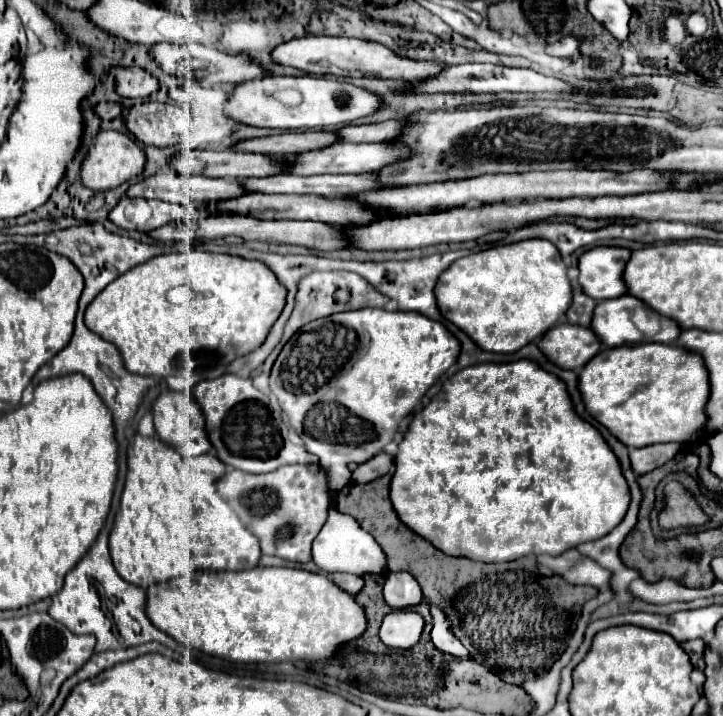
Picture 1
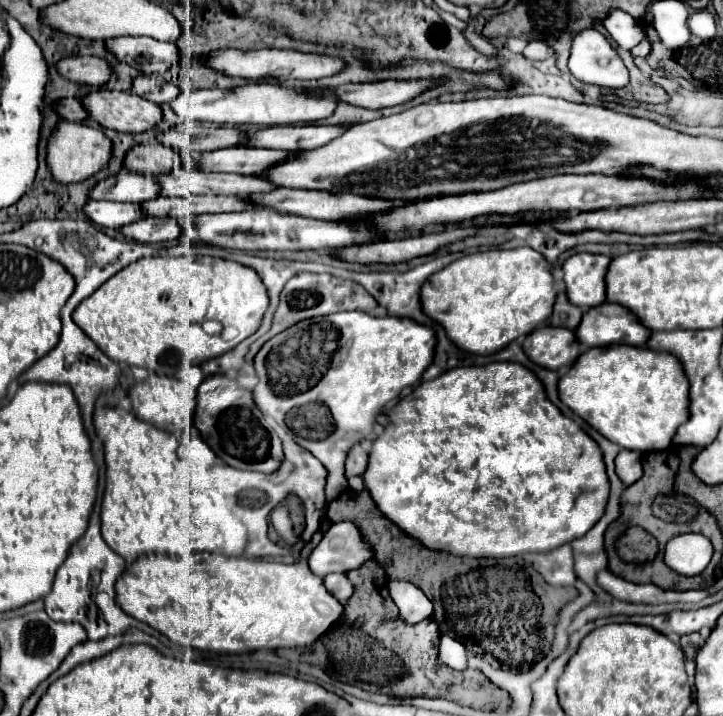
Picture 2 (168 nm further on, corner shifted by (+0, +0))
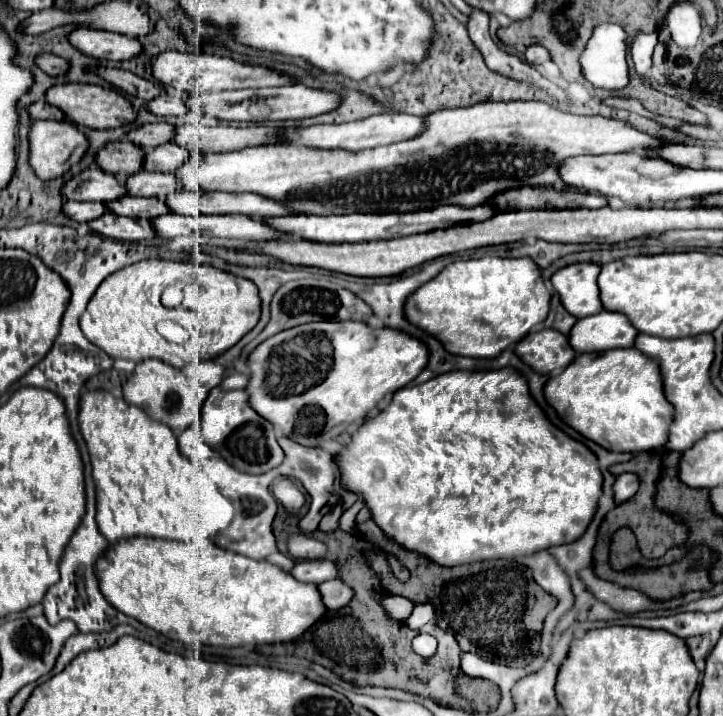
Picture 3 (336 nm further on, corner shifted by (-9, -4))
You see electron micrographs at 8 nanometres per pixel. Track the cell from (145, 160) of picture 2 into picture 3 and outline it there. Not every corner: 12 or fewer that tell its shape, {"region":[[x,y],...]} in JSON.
{"region":[[122,139],[94,161],[104,173],[128,177],[142,169],[144,151]]}

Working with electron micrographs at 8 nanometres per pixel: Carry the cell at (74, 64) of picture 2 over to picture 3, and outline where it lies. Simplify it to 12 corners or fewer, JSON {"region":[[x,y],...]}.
{"region":[[40,53],[34,63],[48,75],[68,71],[68,63],[52,53]]}

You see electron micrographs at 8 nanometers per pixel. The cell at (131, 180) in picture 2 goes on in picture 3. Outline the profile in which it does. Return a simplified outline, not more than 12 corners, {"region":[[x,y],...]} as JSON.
{"region":[[98,167],[62,185],[66,201],[114,201],[122,181]]}

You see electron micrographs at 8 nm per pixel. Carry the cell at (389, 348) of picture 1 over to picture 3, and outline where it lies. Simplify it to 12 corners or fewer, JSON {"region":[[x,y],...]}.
{"region":[[306,323],[248,355],[252,409],[318,447],[426,367],[426,345]]}

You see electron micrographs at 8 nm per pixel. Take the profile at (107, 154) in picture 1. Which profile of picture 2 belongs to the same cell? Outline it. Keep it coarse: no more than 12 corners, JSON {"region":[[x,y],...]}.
{"region":[[61,121],[47,149],[51,173],[79,183],[103,171],[113,143],[101,129]]}

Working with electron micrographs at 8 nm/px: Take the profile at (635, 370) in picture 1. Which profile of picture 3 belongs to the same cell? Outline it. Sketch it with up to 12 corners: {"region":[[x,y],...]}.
{"region":[[634,347],[576,355],[544,397],[616,453],[660,449],[672,419]]}

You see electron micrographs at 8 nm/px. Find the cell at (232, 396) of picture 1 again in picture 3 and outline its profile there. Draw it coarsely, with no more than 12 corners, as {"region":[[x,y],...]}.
{"region":[[210,389],[204,441],[242,473],[284,461],[244,391]]}

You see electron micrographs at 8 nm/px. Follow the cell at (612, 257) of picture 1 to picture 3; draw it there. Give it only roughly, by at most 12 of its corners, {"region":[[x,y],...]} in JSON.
{"region":[[594,263],[558,269],[550,281],[576,319],[602,309]]}

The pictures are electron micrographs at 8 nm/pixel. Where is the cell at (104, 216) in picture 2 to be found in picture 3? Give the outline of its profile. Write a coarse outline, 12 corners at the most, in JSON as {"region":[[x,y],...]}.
{"region":[[66,201],[62,213],[78,223],[108,213],[104,203]]}

